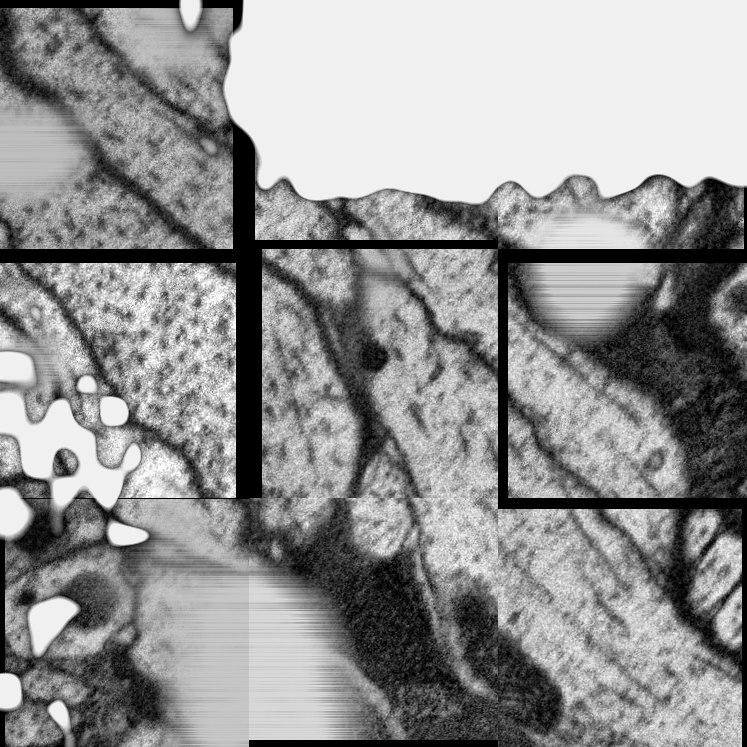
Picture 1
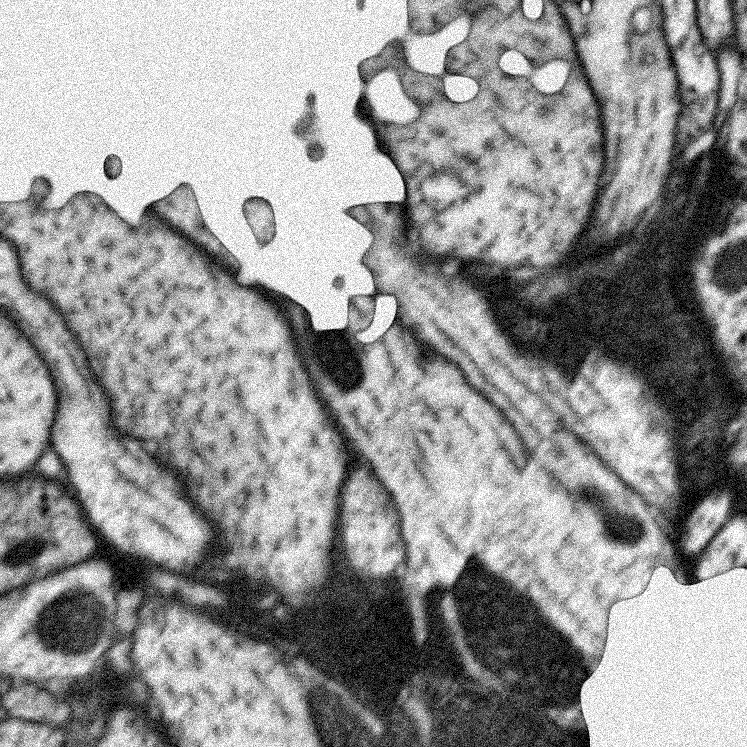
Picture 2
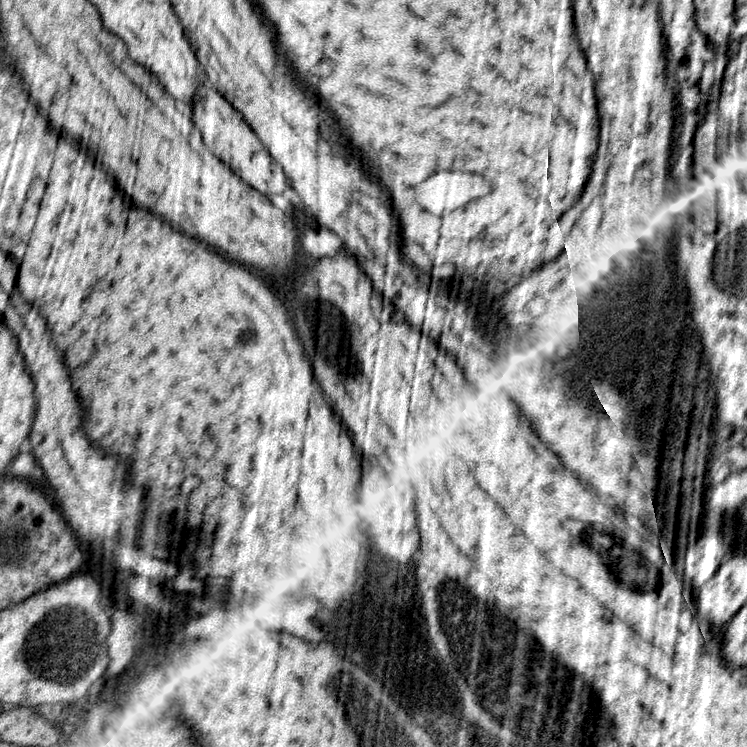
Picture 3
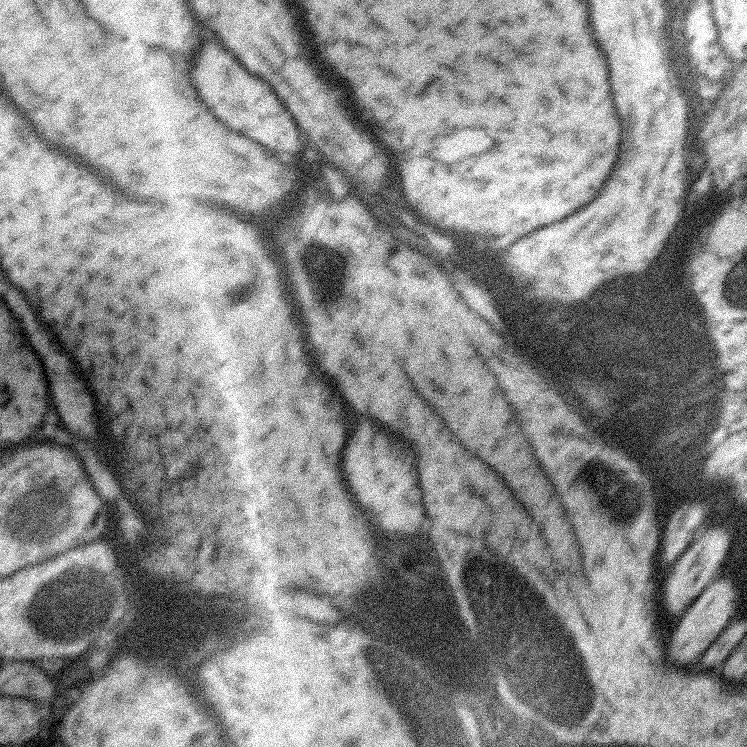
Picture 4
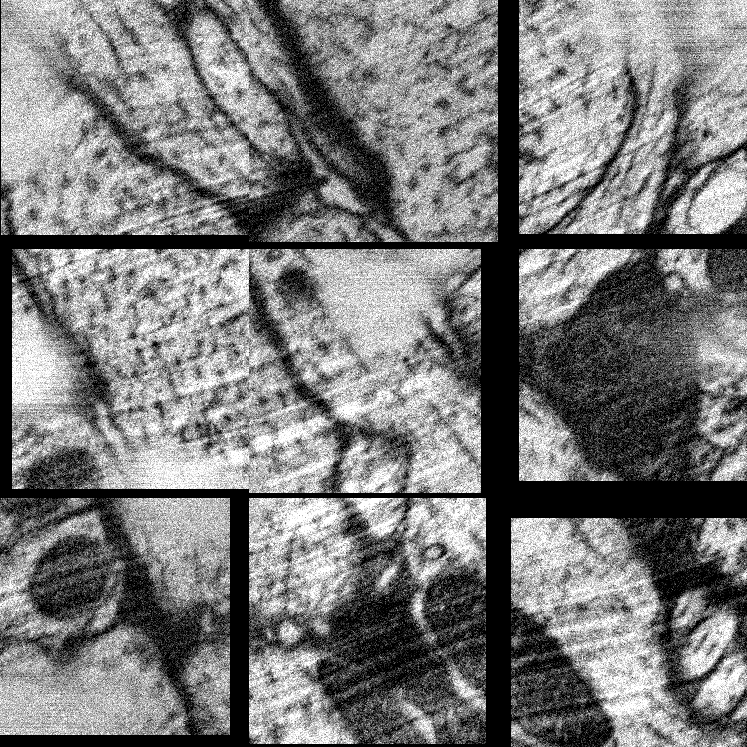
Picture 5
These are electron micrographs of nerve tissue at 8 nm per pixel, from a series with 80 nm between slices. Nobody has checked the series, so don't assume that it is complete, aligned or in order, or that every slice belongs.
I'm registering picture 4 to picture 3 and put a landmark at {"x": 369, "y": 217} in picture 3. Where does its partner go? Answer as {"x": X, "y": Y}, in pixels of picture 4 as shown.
{"x": 380, "y": 172}

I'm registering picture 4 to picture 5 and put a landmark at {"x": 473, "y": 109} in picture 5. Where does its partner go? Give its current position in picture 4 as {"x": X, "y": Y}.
{"x": 461, "y": 102}

